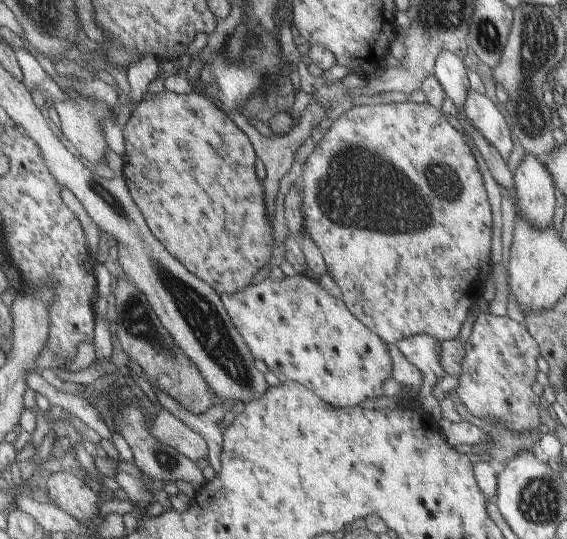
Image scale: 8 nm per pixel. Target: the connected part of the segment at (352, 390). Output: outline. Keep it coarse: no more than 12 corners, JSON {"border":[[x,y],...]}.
{"border":[[300,274],[218,296],[253,358],[331,402],[374,401],[379,335]]}

